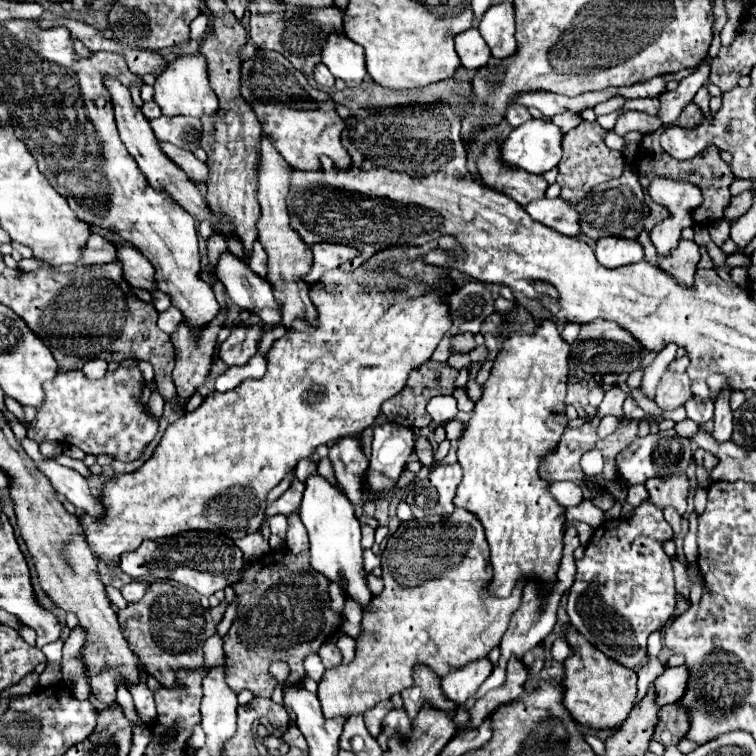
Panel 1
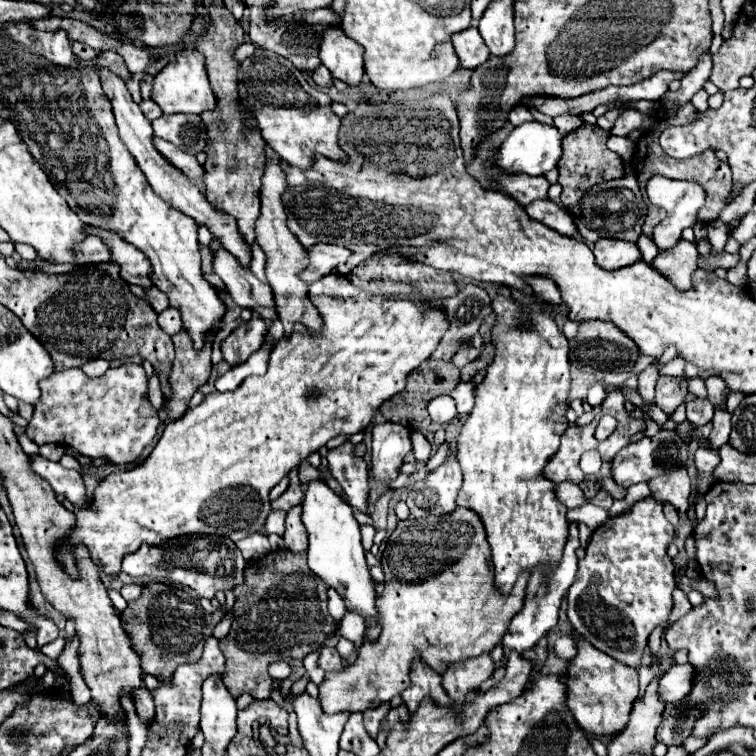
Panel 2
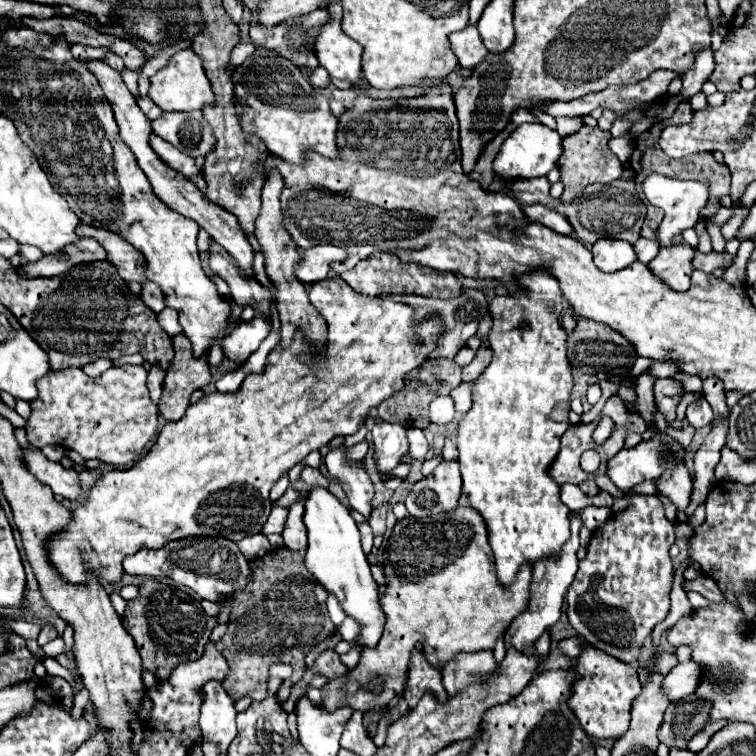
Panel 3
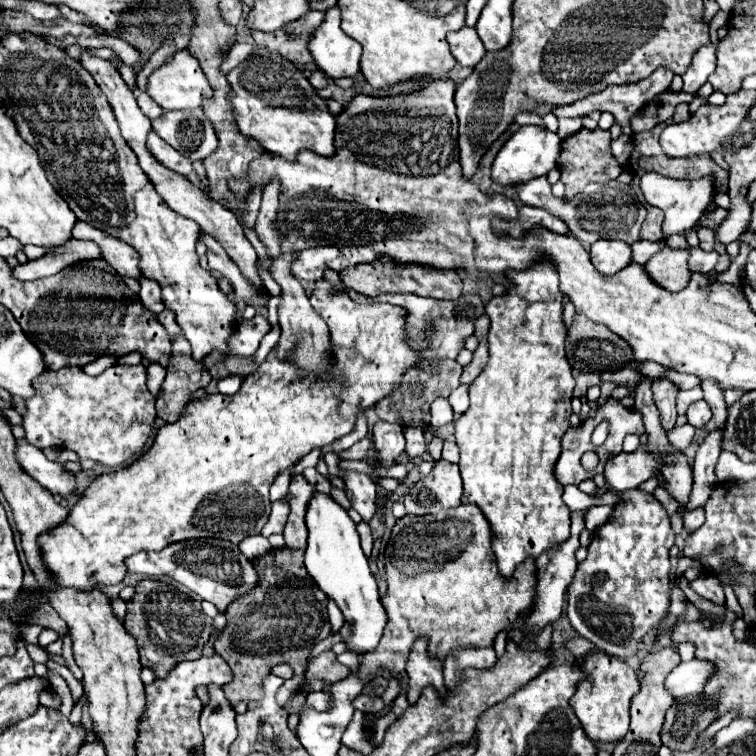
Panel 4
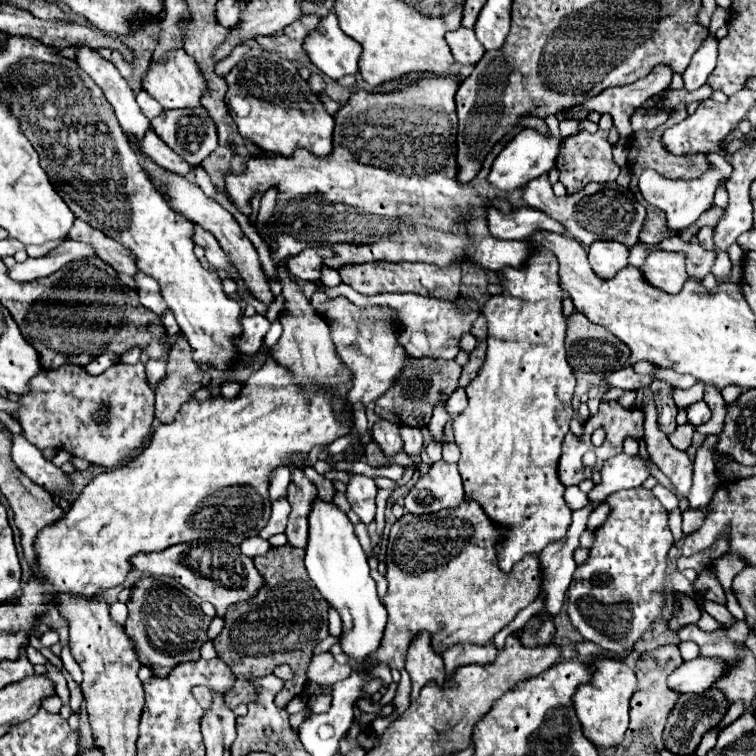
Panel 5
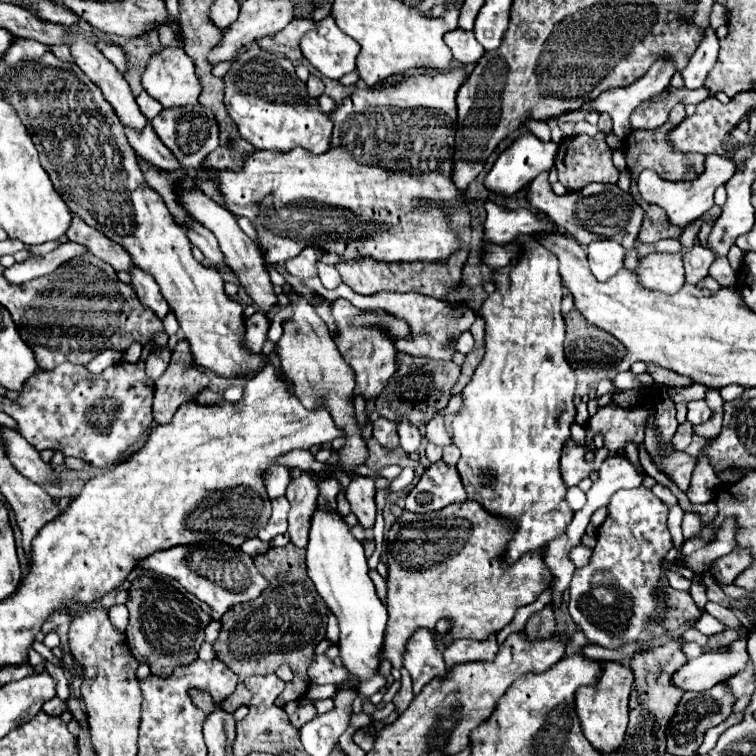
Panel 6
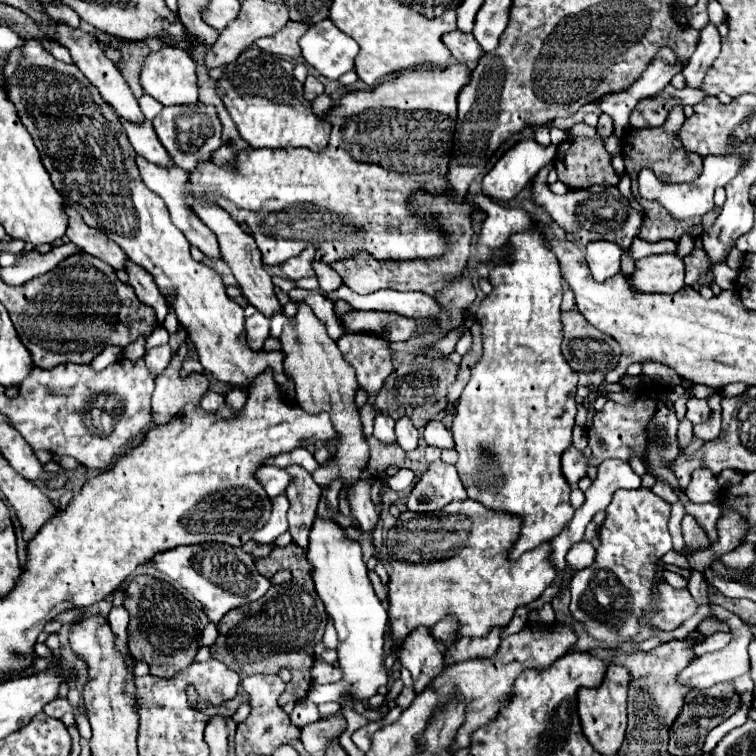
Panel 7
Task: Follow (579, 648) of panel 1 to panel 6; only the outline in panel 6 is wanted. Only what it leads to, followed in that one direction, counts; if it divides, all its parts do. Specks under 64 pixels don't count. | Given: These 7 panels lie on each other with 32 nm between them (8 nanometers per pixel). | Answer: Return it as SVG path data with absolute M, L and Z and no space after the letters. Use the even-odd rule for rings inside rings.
M604 662L598 684L582 686L576 692L576 712L582 724L582 732L590 740L590 744L602 754L616 752L624 742L624 734L628 726L630 690L632 690L632 670L616 662Z

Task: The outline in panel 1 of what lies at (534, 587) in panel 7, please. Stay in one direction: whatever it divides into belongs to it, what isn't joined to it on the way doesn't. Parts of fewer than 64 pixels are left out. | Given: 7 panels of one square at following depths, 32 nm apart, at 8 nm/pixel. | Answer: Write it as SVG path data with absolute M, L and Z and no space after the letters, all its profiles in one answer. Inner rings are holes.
M456 508L450 516L426 516L422 520L400 522L398 530L388 538L382 552L382 594L374 596L372 608L364 612L362 636L356 642L356 658L350 664L332 668L318 684L318 698L326 718L364 714L380 700L390 700L404 688L412 686L414 664L430 666L438 676L446 676L450 668L460 668L480 656L486 656L500 644L512 612L520 606L526 580L518 580L508 598L496 598L488 594L492 580L492 566L488 560L488 542L480 520L462 508Z

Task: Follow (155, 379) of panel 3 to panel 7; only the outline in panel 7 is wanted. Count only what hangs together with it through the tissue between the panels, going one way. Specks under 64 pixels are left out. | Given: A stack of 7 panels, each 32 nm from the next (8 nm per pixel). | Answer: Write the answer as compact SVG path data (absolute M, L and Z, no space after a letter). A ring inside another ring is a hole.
M162 344L162 346L148 350L144 356L144 362L148 364L148 368L152 368L152 372L162 374L164 368L170 364L170 354L172 354L170 344Z

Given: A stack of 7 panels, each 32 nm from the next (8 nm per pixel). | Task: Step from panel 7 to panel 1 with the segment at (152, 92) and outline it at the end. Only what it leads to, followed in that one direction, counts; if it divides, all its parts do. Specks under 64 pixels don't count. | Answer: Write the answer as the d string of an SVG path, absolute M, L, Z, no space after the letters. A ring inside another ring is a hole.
M184 54L176 56L158 76L154 82L154 102L162 108L164 116L202 116L208 112L216 112L216 94L208 84L206 74L206 60L204 56Z

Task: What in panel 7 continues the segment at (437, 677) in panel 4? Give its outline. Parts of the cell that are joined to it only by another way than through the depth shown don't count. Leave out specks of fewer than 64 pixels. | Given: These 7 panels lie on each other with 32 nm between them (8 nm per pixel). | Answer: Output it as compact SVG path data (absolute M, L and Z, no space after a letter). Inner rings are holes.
M418 626L398 646L398 660L410 670L414 690L420 694L432 680L444 670L444 654L432 640L426 626Z

